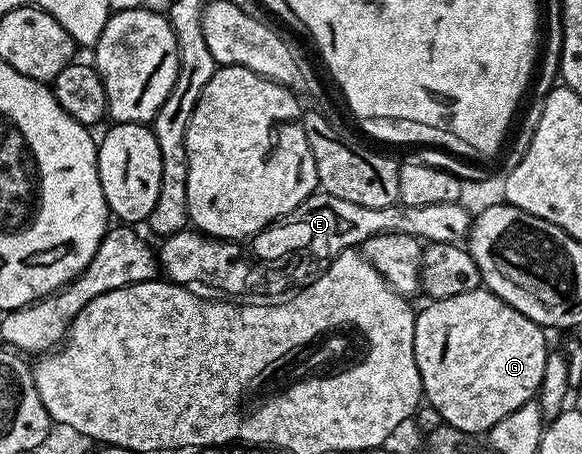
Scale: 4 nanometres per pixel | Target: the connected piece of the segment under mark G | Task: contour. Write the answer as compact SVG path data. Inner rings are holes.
M477 289L474 291L463 291L458 297L450 297L449 299L437 299L427 304L429 307L422 310L416 316L416 328L414 329L414 357L418 365L418 373L420 380L424 386L423 398L426 400L427 406L433 407L441 420L447 426L454 429L462 429L466 433L479 436L481 433L487 433L491 427L498 425L498 421L502 421L502 417L510 417L510 413L514 413L514 409L522 409L522 405L533 402L537 398L537 392L542 385L543 370L546 367L546 361L550 350L550 344L546 336L545 328L539 327L534 321L530 321L530 317L526 317L522 313L518 313L518 309L514 309L510 305L506 305L506 301L502 301L494 293L490 293L487 289Z

